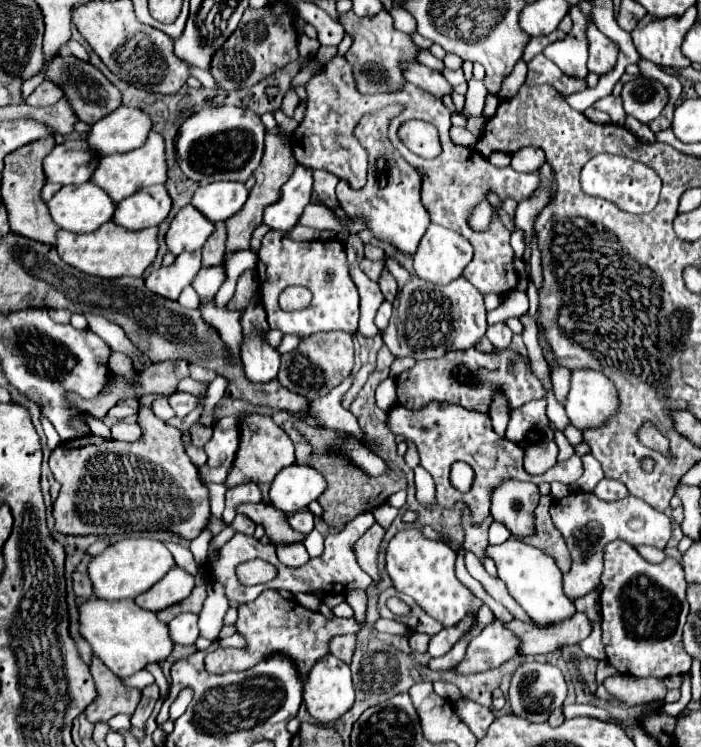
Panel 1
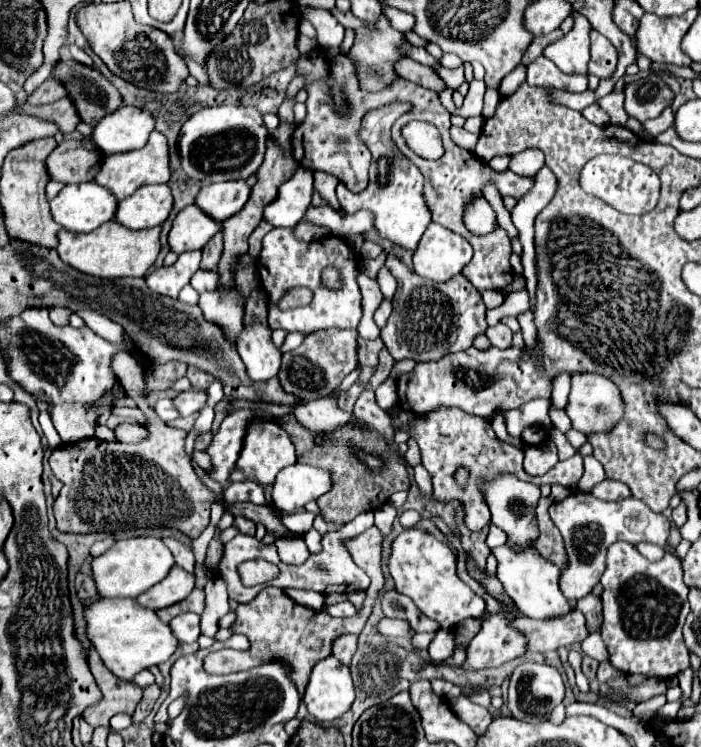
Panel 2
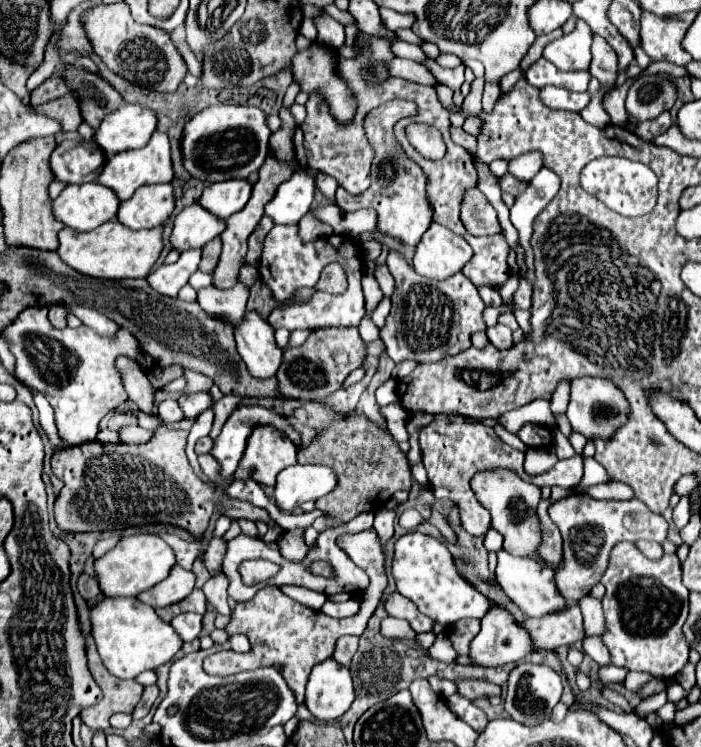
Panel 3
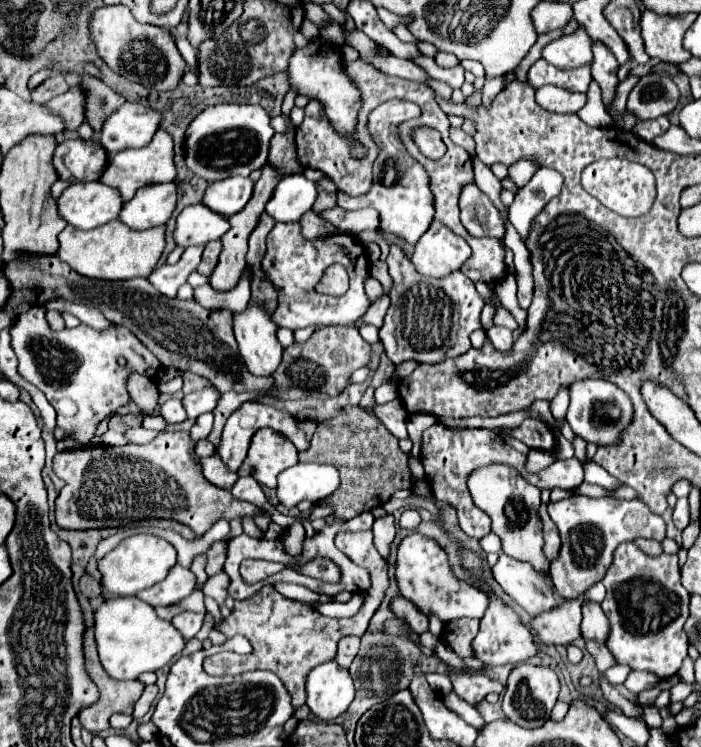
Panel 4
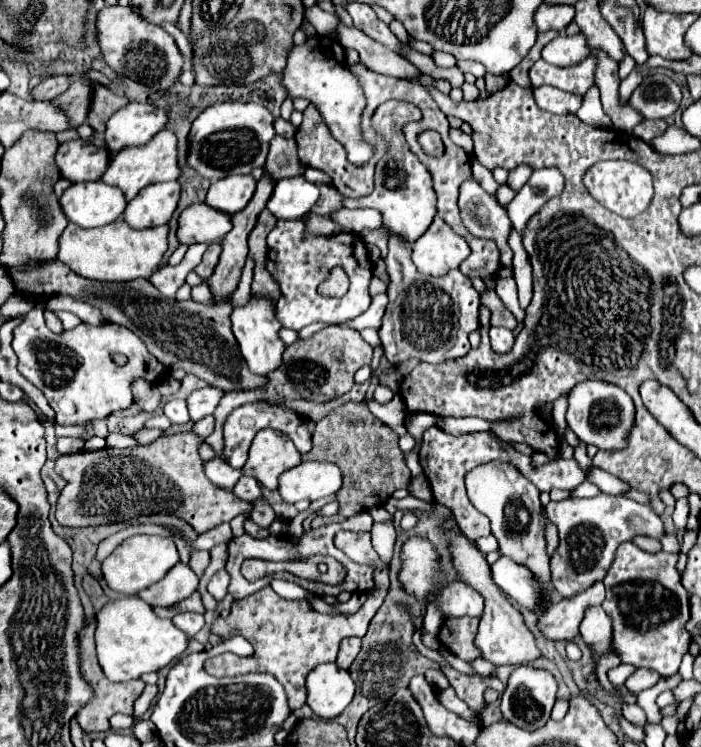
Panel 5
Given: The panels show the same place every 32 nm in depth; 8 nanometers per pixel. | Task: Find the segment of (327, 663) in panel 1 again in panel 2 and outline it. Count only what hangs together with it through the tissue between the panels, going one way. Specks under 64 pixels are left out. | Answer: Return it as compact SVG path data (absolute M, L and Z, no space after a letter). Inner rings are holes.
M334 656L320 660L310 674L304 692L304 704L318 722L332 722L350 710L354 702L354 686L350 668Z

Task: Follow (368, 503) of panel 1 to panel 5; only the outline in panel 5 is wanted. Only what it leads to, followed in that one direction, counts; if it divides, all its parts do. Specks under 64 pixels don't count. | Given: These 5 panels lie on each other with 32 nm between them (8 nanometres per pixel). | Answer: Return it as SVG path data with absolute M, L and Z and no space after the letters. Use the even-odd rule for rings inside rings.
M348 402L316 424L312 434L312 452L302 454L302 462L332 462L344 472L344 484L336 492L338 516L352 518L358 512L386 504L394 490L408 488L410 470L398 448L398 436L382 424L366 404Z

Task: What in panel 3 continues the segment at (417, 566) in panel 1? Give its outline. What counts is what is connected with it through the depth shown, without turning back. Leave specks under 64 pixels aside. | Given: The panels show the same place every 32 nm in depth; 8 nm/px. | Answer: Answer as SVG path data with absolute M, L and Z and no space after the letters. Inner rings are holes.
M408 532L396 540L392 576L396 578L398 592L410 598L418 610L424 610L424 614L442 628L462 618L484 618L488 612L488 598L458 576L450 550L440 540L422 532Z

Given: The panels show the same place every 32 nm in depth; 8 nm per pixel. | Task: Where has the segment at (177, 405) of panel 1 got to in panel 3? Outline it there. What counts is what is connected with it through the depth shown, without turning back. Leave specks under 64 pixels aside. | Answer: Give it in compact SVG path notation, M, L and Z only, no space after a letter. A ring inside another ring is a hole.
M194 392L194 394L182 394L178 398L178 404L184 412L186 418L192 418L192 416L198 416L202 410L210 408L212 406L212 398L208 392Z

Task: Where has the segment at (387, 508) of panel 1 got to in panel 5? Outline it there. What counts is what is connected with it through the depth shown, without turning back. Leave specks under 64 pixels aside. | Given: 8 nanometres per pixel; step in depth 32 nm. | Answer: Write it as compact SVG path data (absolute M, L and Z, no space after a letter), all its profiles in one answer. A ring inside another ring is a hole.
M390 519L385 523L373 524L371 530L372 545L380 556L380 559L387 565L392 559L396 536L397 534L393 519Z

